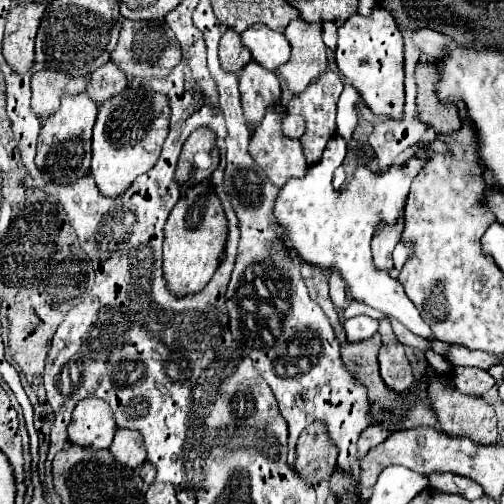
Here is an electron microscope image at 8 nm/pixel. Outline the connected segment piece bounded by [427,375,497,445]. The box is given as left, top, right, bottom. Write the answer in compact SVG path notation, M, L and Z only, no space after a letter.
M437 375L429 381L427 395L429 395L429 401L431 401L431 409L435 411L439 425L445 433L465 435L479 445L495 443L495 439L497 439L497 417L495 417L493 407L485 399L459 393L455 387L445 385L445 381L441 381Z

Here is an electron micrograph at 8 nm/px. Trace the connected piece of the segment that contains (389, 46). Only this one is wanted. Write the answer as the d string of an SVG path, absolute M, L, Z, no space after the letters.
M375 7L373 15L361 17L351 15L339 27L339 43L337 43L337 67L347 77L347 81L359 91L365 99L367 107L375 115L385 115L391 119L403 117L405 107L405 71L403 71L403 35L393 21L393 17Z

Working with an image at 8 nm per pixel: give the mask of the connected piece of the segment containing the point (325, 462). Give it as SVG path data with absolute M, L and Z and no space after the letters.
M313 421L297 441L297 463L295 471L305 479L307 485L315 485L323 479L329 479L337 461L337 447L329 441L325 425Z

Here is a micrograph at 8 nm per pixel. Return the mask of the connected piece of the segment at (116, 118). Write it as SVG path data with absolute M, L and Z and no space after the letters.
M127 87L117 97L111 97L99 107L95 129L93 129L93 163L91 163L91 175L95 177L95 183L99 191L107 197L119 197L123 195L129 185L135 181L135 177L147 173L159 159L161 147L165 137L169 135L169 99L163 93L155 93L145 87Z

